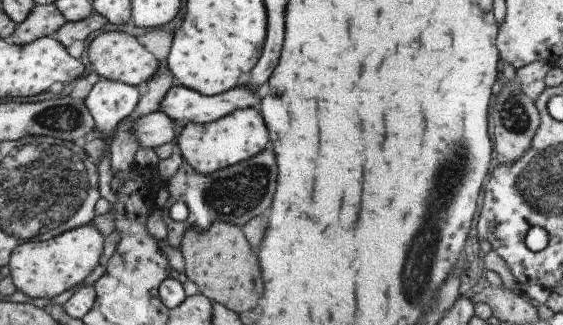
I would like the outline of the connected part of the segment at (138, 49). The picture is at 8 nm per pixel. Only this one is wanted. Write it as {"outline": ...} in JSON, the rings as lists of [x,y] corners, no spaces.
{"outline":[[[107,31],[98,34],[88,46],[88,60],[94,72],[104,79],[138,86],[148,82],[157,72],[160,62],[138,38],[124,32]]]}

